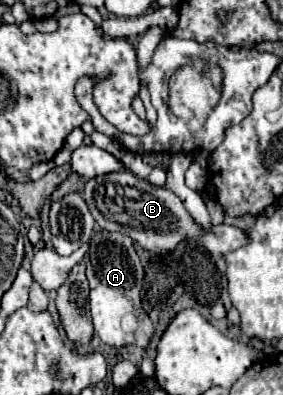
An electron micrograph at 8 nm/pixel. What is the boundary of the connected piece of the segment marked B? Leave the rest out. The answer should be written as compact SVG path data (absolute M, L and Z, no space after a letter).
M128 169L86 181L82 197L86 199L94 219L98 221L98 225L102 229L126 233L132 241L146 247L152 255L164 255L164 253L174 251L174 247L184 237L196 239L212 255L226 255L228 251L234 251L234 249L250 243L248 233L234 225L222 223L222 225L212 227L212 231L208 231L208 233L202 231L194 223L194 219L190 217L190 213L186 211L182 201L172 191L168 191L166 187L154 187L148 181L138 179Z

